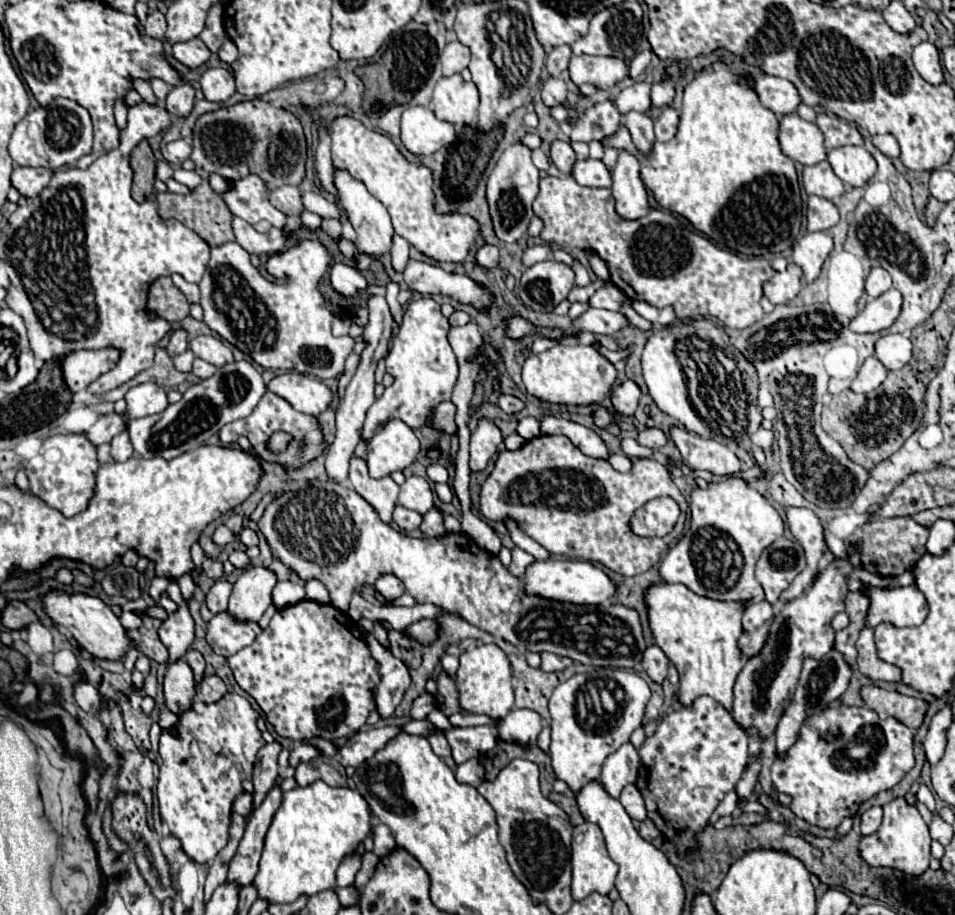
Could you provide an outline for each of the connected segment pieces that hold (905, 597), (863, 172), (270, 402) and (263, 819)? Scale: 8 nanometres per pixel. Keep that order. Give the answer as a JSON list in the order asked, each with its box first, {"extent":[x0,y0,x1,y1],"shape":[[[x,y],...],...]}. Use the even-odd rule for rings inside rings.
[{"extent":[866,584,928,628],"shape":[[[912,584],[904,588],[884,590],[866,586],[870,598],[870,612],[866,626],[876,628],[878,622],[890,622],[894,626],[920,626],[928,616],[928,604],[924,594]]]},{"extent":[828,146,876,188],"shape":[[[840,146],[828,150],[828,162],[840,180],[858,188],[866,186],[876,174],[876,160],[864,146]]]},{"extent":[220,392,326,468],"shape":[[[266,392],[266,394],[260,398],[258,406],[254,408],[254,412],[252,412],[250,416],[240,418],[240,420],[234,420],[234,422],[222,426],[222,430],[220,430],[220,440],[222,440],[224,444],[236,442],[238,436],[246,436],[246,438],[250,440],[250,444],[254,446],[254,452],[256,452],[262,460],[266,460],[266,462],[280,462],[280,464],[284,464],[286,468],[300,468],[304,462],[316,458],[316,456],[324,450],[324,446],[326,446],[326,444],[324,444],[324,438],[322,438],[322,432],[320,432],[320,428],[318,428],[316,418],[294,410],[284,398],[280,398],[280,396],[272,394],[272,392]],[[276,430],[284,430],[284,432],[290,432],[290,434],[294,436],[284,456],[272,456],[272,454],[266,450],[266,440],[268,440],[270,434],[276,432]]]},{"extent":[226,782,282,888],"shape":[[[276,782],[276,786],[268,794],[268,798],[262,802],[262,806],[250,814],[246,832],[238,844],[234,858],[230,860],[226,882],[238,882],[238,888],[244,888],[254,880],[258,872],[258,860],[262,854],[262,846],[264,846],[264,836],[268,832],[274,812],[280,806],[280,800],[282,800],[282,792]]]}]

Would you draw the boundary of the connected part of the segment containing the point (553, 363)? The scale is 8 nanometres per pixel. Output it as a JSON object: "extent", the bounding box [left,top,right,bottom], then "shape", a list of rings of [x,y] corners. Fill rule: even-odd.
{"extent":[522,342,616,406],"shape":[[[562,342],[542,354],[532,354],[522,368],[522,380],[528,394],[552,402],[552,404],[576,404],[588,406],[598,404],[610,392],[616,380],[616,368],[592,346],[582,346],[576,342]]]}

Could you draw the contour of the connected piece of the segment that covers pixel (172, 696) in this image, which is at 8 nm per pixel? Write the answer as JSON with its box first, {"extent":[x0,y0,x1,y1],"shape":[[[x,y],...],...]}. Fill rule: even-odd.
{"extent":[164,660,196,714],"shape":[[[182,660],[168,666],[164,676],[164,696],[166,708],[174,714],[182,714],[182,710],[190,710],[190,702],[194,702],[196,680],[190,666]]]}

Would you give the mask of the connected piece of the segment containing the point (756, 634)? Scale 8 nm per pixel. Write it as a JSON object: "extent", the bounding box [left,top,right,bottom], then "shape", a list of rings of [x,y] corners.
{"extent":[740,622,770,658],"shape":[[[766,622],[764,626],[760,626],[754,632],[744,632],[740,636],[740,650],[742,650],[742,654],[746,658],[750,658],[750,656],[754,656],[754,654],[758,654],[762,650],[762,646],[764,646],[764,642],[768,638],[768,624],[770,622]]]}

